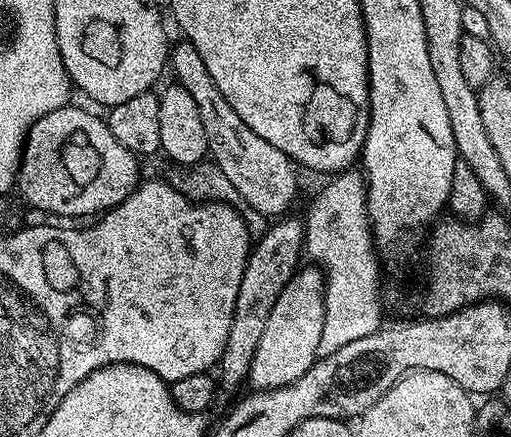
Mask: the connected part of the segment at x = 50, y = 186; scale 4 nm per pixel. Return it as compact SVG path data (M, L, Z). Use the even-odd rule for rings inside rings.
M75 107L53 110L53 114L45 114L28 130L25 158L19 162L17 192L29 207L39 212L94 217L116 208L139 187L141 160L113 138L102 115L94 116Z

